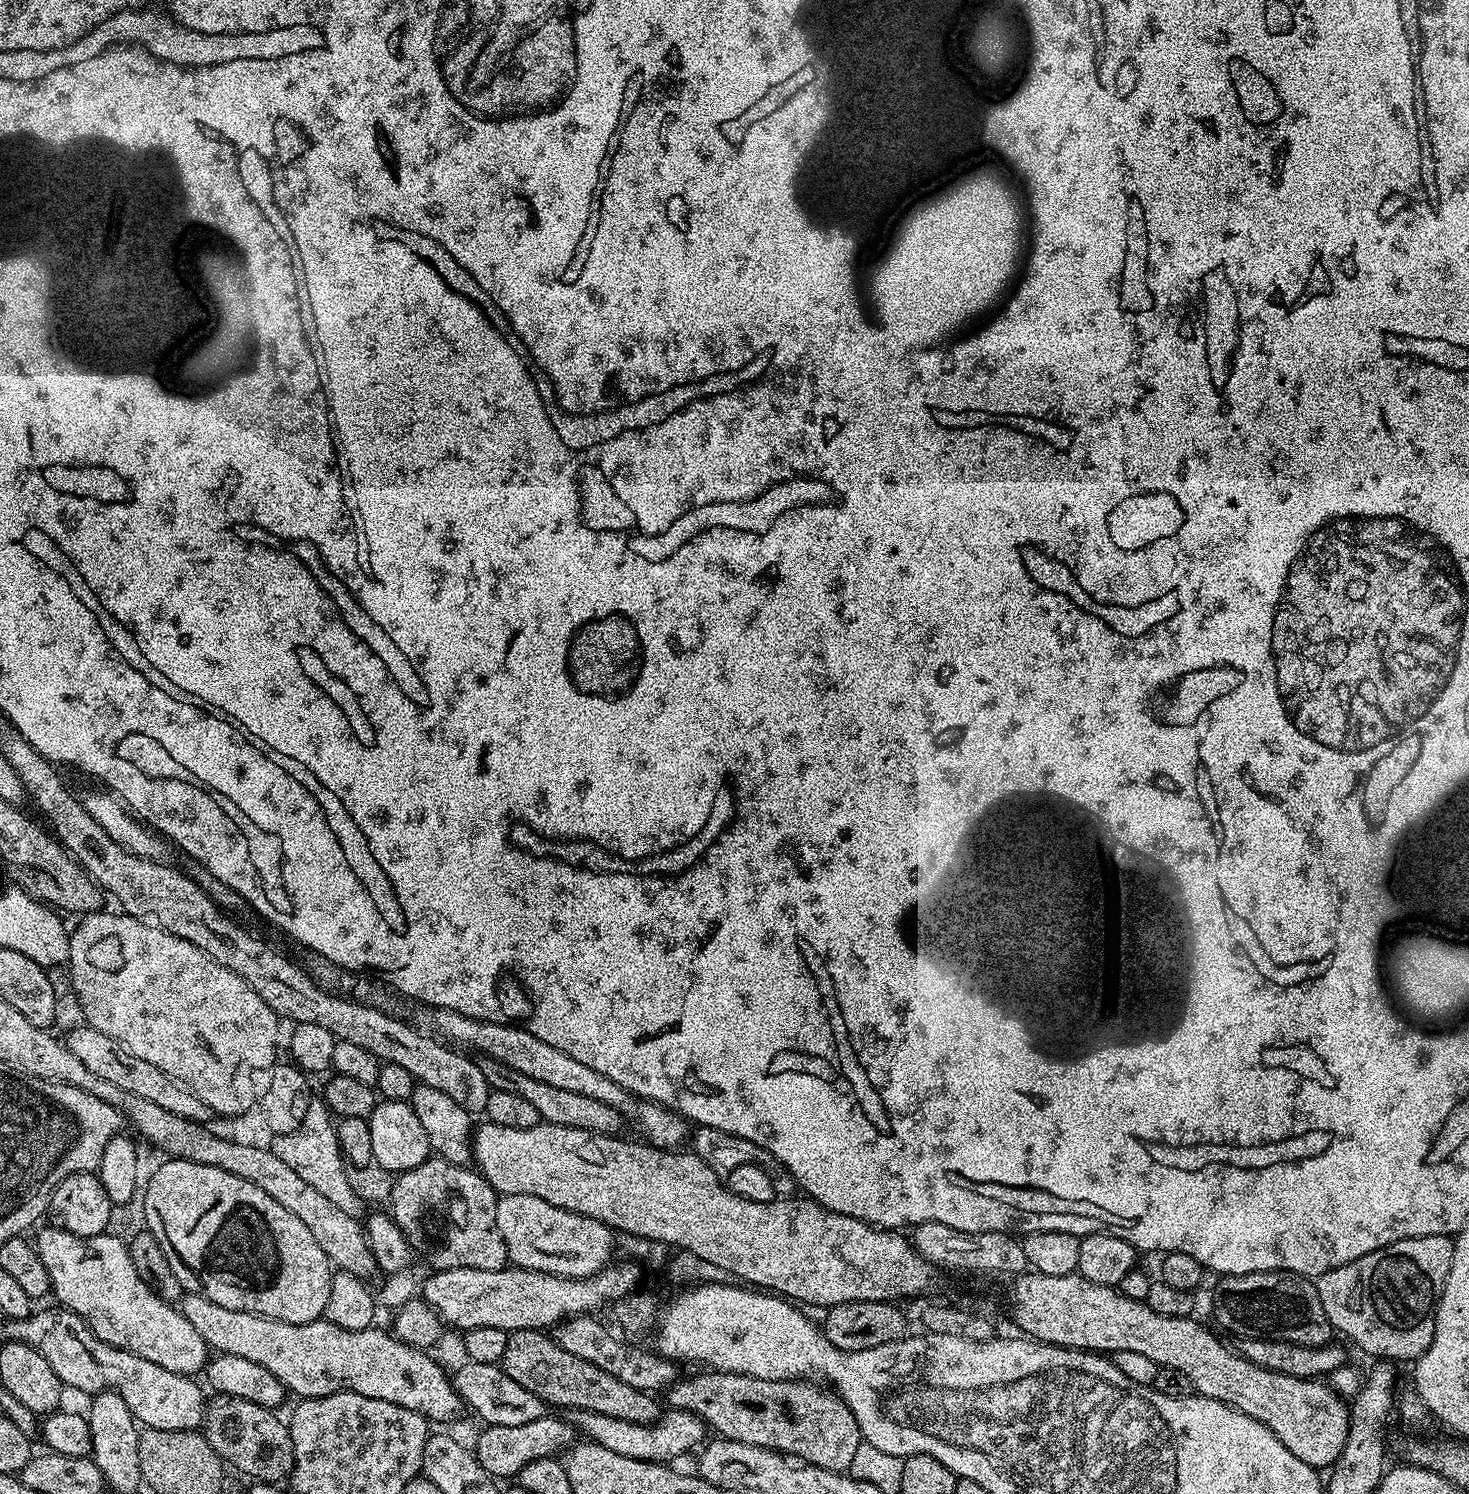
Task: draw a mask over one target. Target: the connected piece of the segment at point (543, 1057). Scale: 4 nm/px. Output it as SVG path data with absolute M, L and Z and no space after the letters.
M432 1008L429 1011L428 1024L433 1033L441 1041L455 1046L460 1050L467 1050L472 1054L489 1056L514 1070L518 1074L526 1074L526 1078L538 1078L538 1082L546 1082L562 1090L570 1090L574 1094L582 1094L585 1098L595 1098L598 1102L606 1102L606 1106L614 1106L625 1121L637 1124L644 1131L643 1139L657 1148L675 1149L680 1139L687 1137L690 1132L689 1121L673 1112L670 1108L663 1108L653 1100L641 1100L632 1092L627 1092L618 1082L610 1082L606 1074L598 1074L598 1070L590 1070L582 1062L570 1058L570 1054L562 1054L562 1050L554 1050L542 1038L534 1038L525 1028L514 1024L491 1024L489 1020L475 1020L454 1010Z

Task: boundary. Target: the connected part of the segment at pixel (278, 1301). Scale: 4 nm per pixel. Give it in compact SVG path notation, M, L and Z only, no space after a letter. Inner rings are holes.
M168 1158L163 1162L149 1180L147 1177L142 1192L144 1220L147 1231L158 1238L158 1246L162 1246L162 1254L166 1254L166 1262L170 1262L170 1270L174 1270L184 1292L210 1298L226 1310L253 1312L291 1324L309 1324L323 1317L334 1268L306 1225L298 1222L286 1206L274 1202L262 1186L254 1186L238 1174L189 1160Z

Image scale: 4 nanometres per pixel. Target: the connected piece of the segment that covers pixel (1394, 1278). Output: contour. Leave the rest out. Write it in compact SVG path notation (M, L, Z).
M1419 1236L1388 1244L1354 1262L1346 1262L1346 1266L1326 1270L1315 1277L1314 1283L1333 1329L1372 1356L1368 1358L1415 1362L1434 1338L1436 1304L1453 1258L1453 1237Z

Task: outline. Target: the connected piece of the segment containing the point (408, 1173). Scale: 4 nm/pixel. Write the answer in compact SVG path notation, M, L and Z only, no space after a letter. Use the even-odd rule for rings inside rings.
M429 1158L414 1166L414 1170L406 1170L395 1177L390 1199L390 1215L393 1222L402 1230L404 1237L408 1239L409 1246L419 1255L420 1252L424 1255L429 1269L502 1270L509 1267L510 1261L506 1242L502 1238L502 1230L498 1230L497 1199L498 1194L479 1171L463 1164L451 1164L443 1158Z

